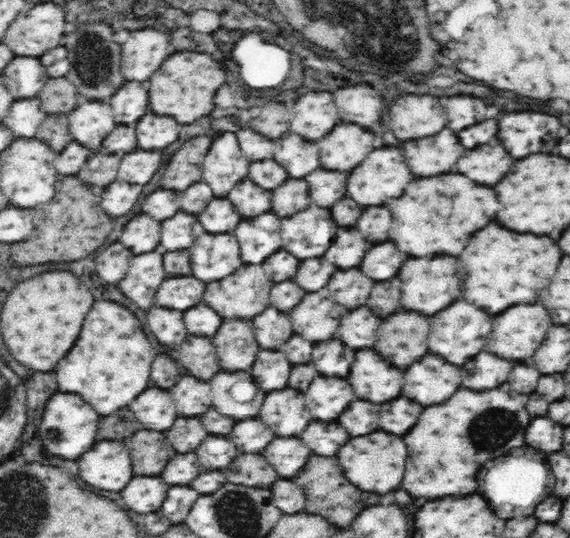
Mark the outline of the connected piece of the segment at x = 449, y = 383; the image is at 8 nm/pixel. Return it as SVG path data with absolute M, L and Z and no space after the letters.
M423 356L407 368L401 396L423 406L441 404L459 390L461 378L463 374L459 366L453 366L439 356Z

